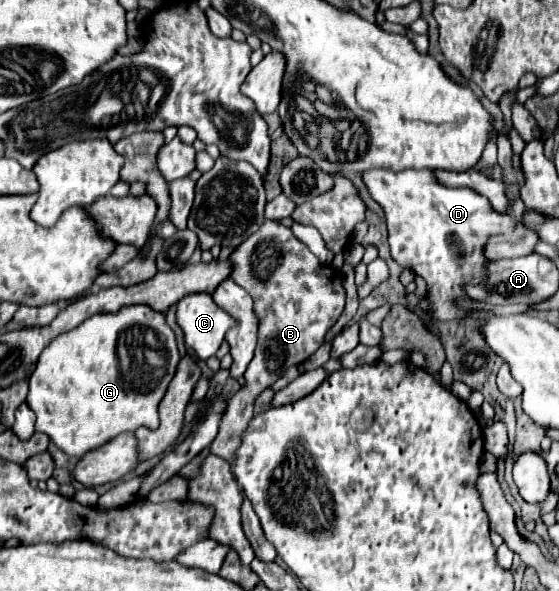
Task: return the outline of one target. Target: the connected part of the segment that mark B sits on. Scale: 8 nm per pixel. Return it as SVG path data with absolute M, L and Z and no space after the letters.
M264 221L256 233L236 247L230 261L234 263L234 283L248 291L260 317L258 347L250 367L246 369L246 383L232 395L220 423L220 431L208 447L210 453L232 463L240 445L240 435L254 417L254 401L266 387L280 379L288 367L304 363L324 343L324 335L344 311L346 291L342 287L342 275L334 269L330 271L328 265L322 265L286 225L276 221Z

